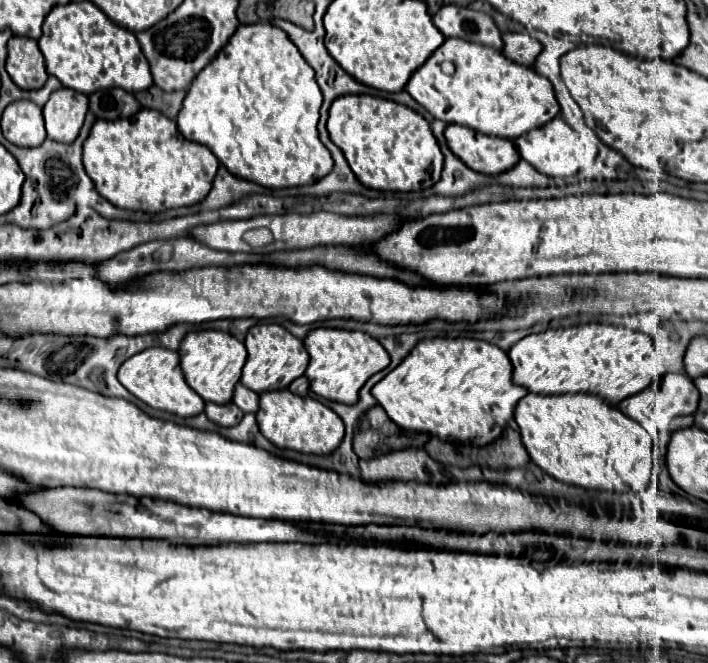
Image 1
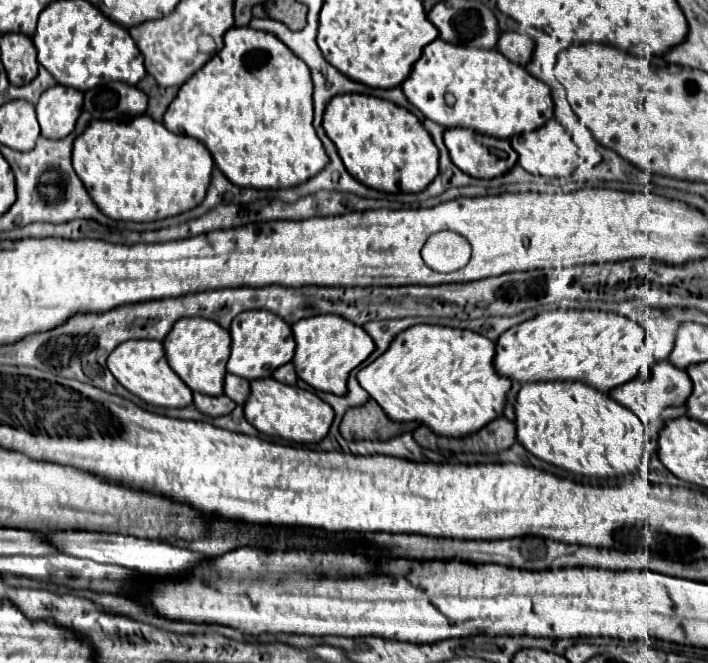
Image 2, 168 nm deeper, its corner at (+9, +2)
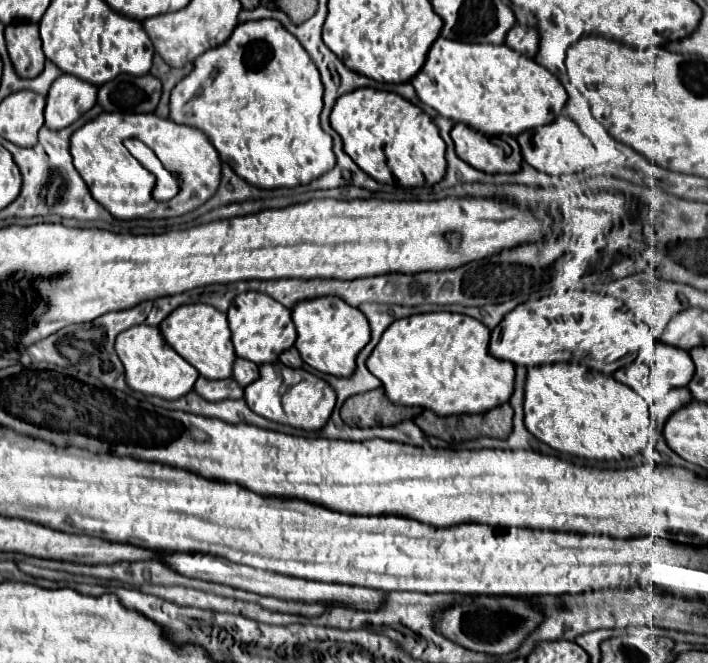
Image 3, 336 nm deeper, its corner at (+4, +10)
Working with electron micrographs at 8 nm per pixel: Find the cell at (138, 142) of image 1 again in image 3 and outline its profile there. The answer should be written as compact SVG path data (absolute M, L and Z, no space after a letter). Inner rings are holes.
M103 112L95 120L73 132L71 154L73 164L87 184L91 196L119 220L183 216L207 202L219 188L221 180L221 158L207 136L193 126L181 126L169 118L159 118L155 114ZM129 136L147 144L167 168L181 170L183 186L175 198L171 198L169 202L157 202L151 198L155 176L147 172L135 158L131 158L129 150L123 146L123 140Z

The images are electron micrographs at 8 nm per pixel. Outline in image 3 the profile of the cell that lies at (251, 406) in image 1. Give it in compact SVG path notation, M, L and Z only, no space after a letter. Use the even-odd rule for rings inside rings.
M243 358L235 360L233 366L233 378L239 382L241 388L245 388L247 384L251 384L255 378L259 376L259 366L255 362L247 362Z

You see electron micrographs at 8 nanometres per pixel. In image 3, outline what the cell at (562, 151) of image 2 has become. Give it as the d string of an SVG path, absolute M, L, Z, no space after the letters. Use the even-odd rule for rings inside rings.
M559 116L555 122L551 122L547 126L541 126L541 128L529 130L529 132L523 132L517 138L517 142L521 146L523 160L529 166L535 166L535 170L545 172L545 174L551 174L551 176L563 176L563 174L581 172L581 170L585 170L585 168L591 166L591 160L595 156L595 150L593 150L591 140L567 116Z

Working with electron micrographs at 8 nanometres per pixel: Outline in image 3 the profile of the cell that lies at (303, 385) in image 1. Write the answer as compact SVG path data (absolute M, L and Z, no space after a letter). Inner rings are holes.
M289 348L289 350L285 350L285 352L279 356L279 360L281 360L283 364L291 366L291 368L301 368L301 366L303 366L303 360L301 360L297 348Z

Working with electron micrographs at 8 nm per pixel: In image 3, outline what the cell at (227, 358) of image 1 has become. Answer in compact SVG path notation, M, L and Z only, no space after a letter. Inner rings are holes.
M185 304L181 308L175 308L161 324L159 330L171 348L185 358L189 364L193 364L201 376L211 380L223 380L231 376L231 368L235 362L235 352L229 336L229 324L227 316L213 306L207 304Z

